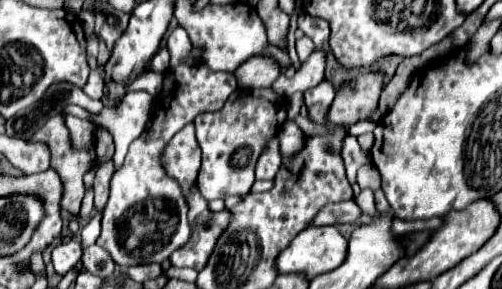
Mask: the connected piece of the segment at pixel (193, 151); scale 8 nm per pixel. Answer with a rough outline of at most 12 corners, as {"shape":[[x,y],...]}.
{"shape":[[192,122],[170,140],[164,154],[168,176],[184,196],[198,176],[200,150]]}

